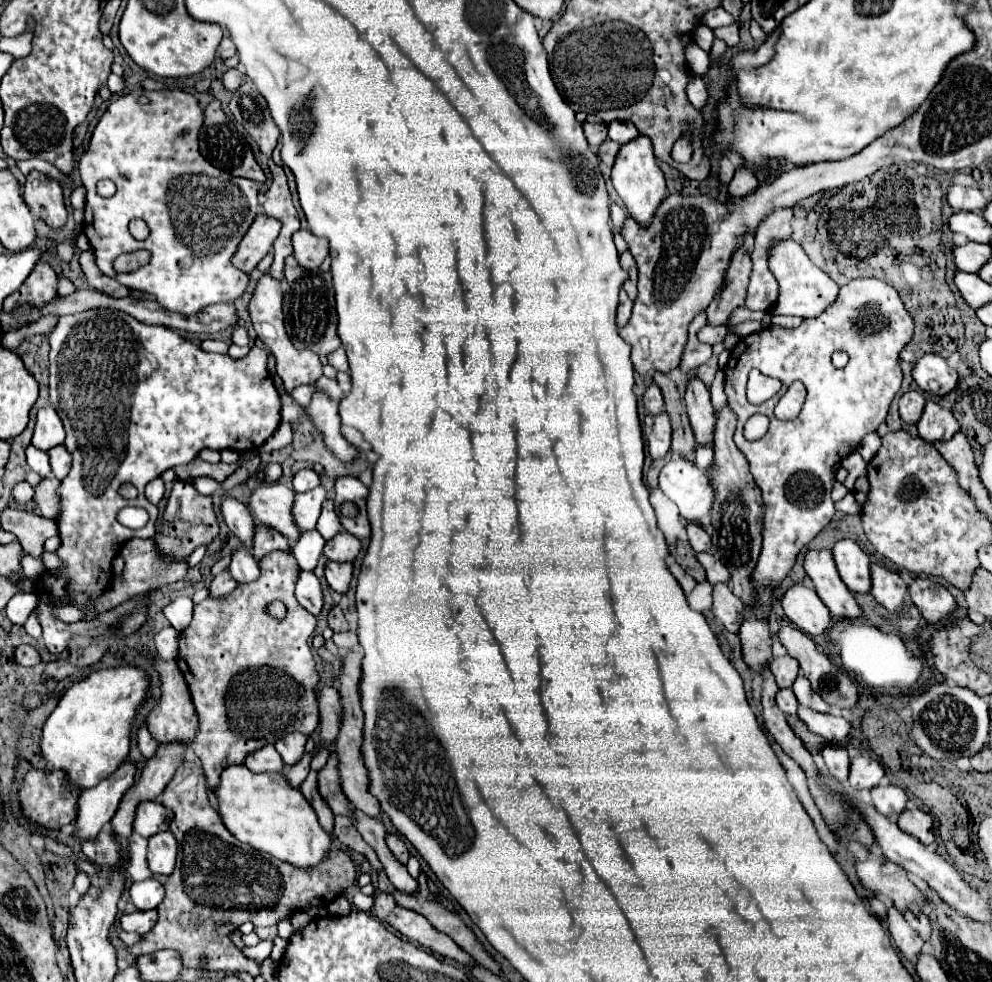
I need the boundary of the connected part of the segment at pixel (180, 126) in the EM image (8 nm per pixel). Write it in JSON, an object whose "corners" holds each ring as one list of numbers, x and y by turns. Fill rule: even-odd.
{"corners":[[137,89,119,99,115,99,101,121,97,123,89,149,79,161,81,181,87,189,87,205,85,205,85,221,83,233,89,237,99,269,105,275,119,279,129,289,147,291,155,295,157,303,169,311,181,315,195,315,203,311,207,305,215,303,231,303,241,297,249,285,249,275,231,265,231,257,235,255,241,239,245,237,249,225,257,215,257,183,243,177,233,177,227,171,213,167,199,153,199,131,203,127,203,109,197,99,185,91,147,91],[85,177,105,177,117,185,117,193,109,199,101,197,95,189,101,179,85,179],[143,219,149,225,149,237,145,241,137,241,129,233,129,221],[147,249,151,251,151,261,139,267,133,273,115,273,113,259,125,251]]}

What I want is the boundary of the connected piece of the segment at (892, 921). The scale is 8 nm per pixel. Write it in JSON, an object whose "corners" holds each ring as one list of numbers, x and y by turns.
{"corners":[[891,907,887,911,887,923,889,923,891,939,897,945,897,949,905,955,907,961,915,963,917,957,919,957,919,953,921,953,923,939,917,935,915,929,909,927,909,923,905,921,905,917,895,907]]}

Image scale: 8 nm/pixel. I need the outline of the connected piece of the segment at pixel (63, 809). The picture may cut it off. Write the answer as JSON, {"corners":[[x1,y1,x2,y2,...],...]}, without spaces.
{"corners":[[31,769,25,775,23,787,19,789,19,797,21,797,25,815,35,825,41,825,47,829,61,829,63,825,67,825,75,819,79,795,81,795,81,789,69,783,65,771,45,771,45,769]]}

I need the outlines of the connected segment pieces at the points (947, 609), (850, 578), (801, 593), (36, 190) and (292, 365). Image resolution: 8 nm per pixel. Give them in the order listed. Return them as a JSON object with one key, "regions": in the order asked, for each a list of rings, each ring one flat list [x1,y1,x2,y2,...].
{"regions":[[[917,577,909,585,909,595,911,595,911,601,917,605,917,609,929,623,939,623,941,619,949,617,957,609,953,595,943,585,931,579]],[[843,539,833,547,833,559,837,563,837,571,843,583,853,593,869,593,871,591,871,561,859,549,859,545,851,539]],[[803,583,793,585,785,593,783,609,785,609,785,615,791,619,791,623,811,637,821,637,829,631,829,625,833,619,829,609,819,599,815,589]],[[31,171,25,181,25,195,33,217,47,221,49,227,63,227,67,221,67,209,63,203,61,183,45,173]],[[269,273,263,275,257,289,255,289,255,293,253,293,253,299,249,303,249,313,251,313,251,319,253,319,253,327,257,331,257,337,273,351,273,355,277,359,277,375,283,379,287,391,293,391,299,385,315,383,323,375,323,369,321,369,319,355,315,355,313,351,299,351,299,349,293,347,291,339,285,333,281,305,283,305,281,281,273,279]]]}

